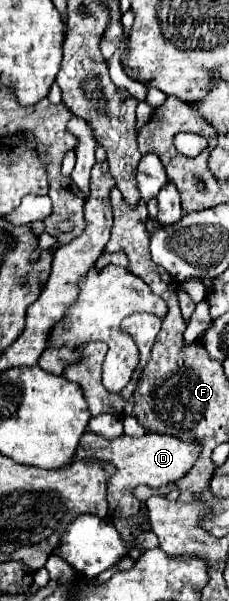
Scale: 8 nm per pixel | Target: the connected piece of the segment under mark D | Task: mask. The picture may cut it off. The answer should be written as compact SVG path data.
M87 431L79 443L79 451L75 459L87 457L87 459L109 459L115 467L117 473L109 479L107 483L107 501L109 501L109 517L119 519L119 517L129 517L139 513L141 503L133 497L133 489L137 485L147 485L147 487L167 487L177 483L181 477L189 473L189 469L195 465L195 461L201 455L201 443L185 443L173 435L159 435L159 433L147 433L143 437L131 437L131 435L119 435L115 439L105 439L101 435L95 435Z

